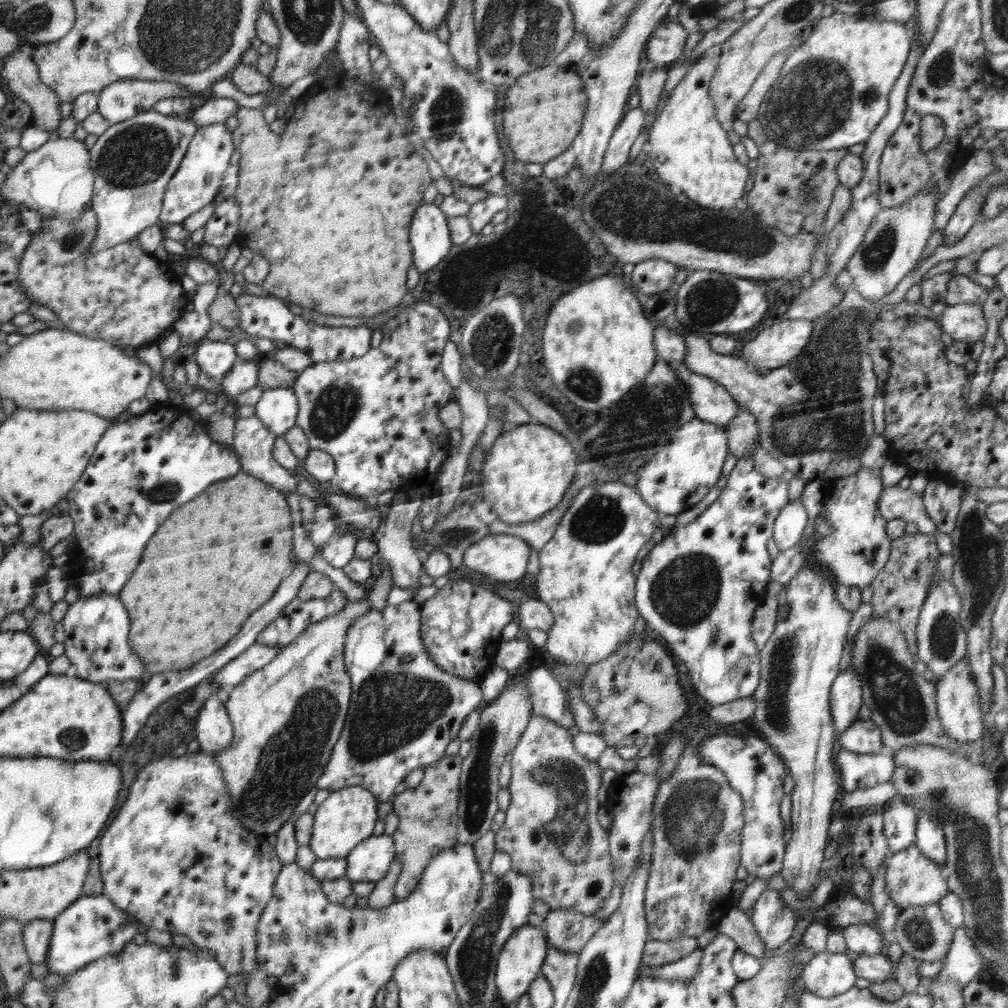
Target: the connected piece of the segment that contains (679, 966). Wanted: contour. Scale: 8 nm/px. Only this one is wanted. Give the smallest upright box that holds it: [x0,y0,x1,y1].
[638,948,702,983]

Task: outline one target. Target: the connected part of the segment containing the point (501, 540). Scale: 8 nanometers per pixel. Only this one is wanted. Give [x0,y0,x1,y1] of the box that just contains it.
[460,534,531,582]

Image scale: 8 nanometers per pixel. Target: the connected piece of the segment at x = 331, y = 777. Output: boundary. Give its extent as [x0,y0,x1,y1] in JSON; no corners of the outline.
[317,600,483,803]

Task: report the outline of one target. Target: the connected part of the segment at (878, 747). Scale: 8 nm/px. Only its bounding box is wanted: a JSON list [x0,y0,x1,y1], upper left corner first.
[837,719,884,754]

